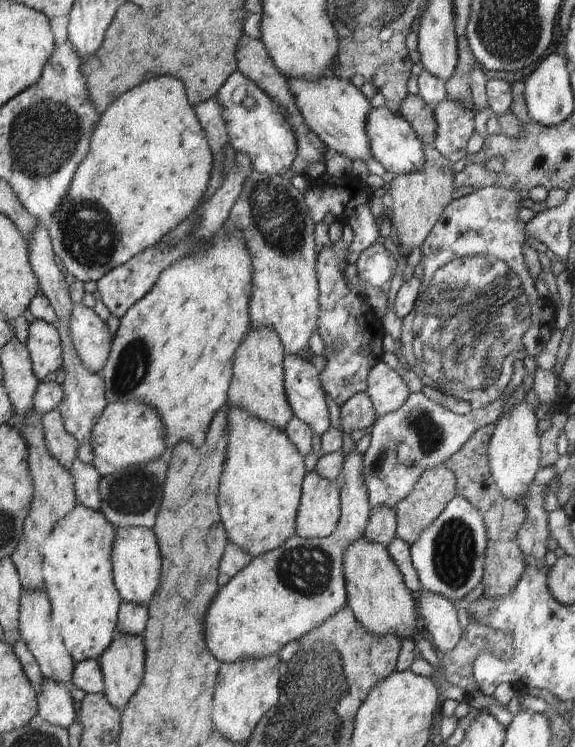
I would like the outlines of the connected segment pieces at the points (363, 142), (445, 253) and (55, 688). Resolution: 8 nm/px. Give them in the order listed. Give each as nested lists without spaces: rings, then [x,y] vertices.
[[[329,73],[311,79],[288,77],[287,83],[307,128],[316,133],[331,153],[339,152],[351,161],[365,162],[373,158],[365,129],[365,118],[373,107],[350,79],[341,79]]]
[[[484,187],[476,189],[472,194],[459,199],[452,199],[446,206],[436,224],[432,227],[430,234],[421,244],[422,264],[424,273],[420,284],[419,299],[416,301],[414,308],[403,318],[401,333],[401,353],[410,365],[410,370],[420,378],[422,384],[428,385],[433,390],[444,389],[449,395],[456,396],[464,401],[468,401],[472,408],[481,409],[494,402],[497,398],[502,397],[504,389],[508,386],[512,373],[514,372],[514,362],[523,360],[526,356],[536,356],[544,350],[546,343],[550,338],[550,333],[556,327],[556,306],[551,300],[542,298],[538,292],[533,278],[528,272],[525,265],[522,247],[527,236],[525,235],[525,224],[517,220],[518,202],[525,197],[524,193],[518,191],[506,190],[500,187]]]
[[[42,679],[37,694],[37,714],[46,722],[66,730],[76,721],[74,700],[64,683]]]

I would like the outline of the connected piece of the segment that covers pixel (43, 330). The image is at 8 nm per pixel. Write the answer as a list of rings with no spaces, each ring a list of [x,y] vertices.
[[[34,319],[29,324],[25,345],[37,379],[42,381],[48,374],[60,370],[63,363],[63,350],[55,325]]]

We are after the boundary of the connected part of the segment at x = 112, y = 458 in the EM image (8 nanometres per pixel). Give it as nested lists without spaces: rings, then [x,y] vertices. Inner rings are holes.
[[[136,401],[107,403],[100,418],[97,418],[96,424],[92,427],[89,442],[95,456],[92,465],[101,477],[133,464],[167,457],[169,451],[165,445],[164,425],[159,416],[152,407]]]

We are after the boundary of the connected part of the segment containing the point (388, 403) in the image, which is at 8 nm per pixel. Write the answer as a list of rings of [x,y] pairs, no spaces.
[[[380,360],[370,369],[365,393],[381,417],[398,410],[411,392],[402,377]]]

